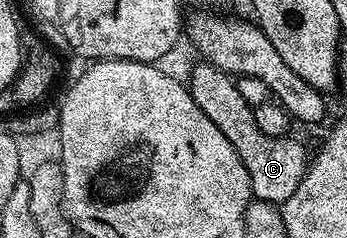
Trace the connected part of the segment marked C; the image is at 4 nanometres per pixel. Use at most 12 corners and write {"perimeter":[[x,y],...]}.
{"perimeter":[[193,64],[194,103],[238,151],[253,198],[282,203],[308,170],[295,136],[265,135],[232,74]]}

